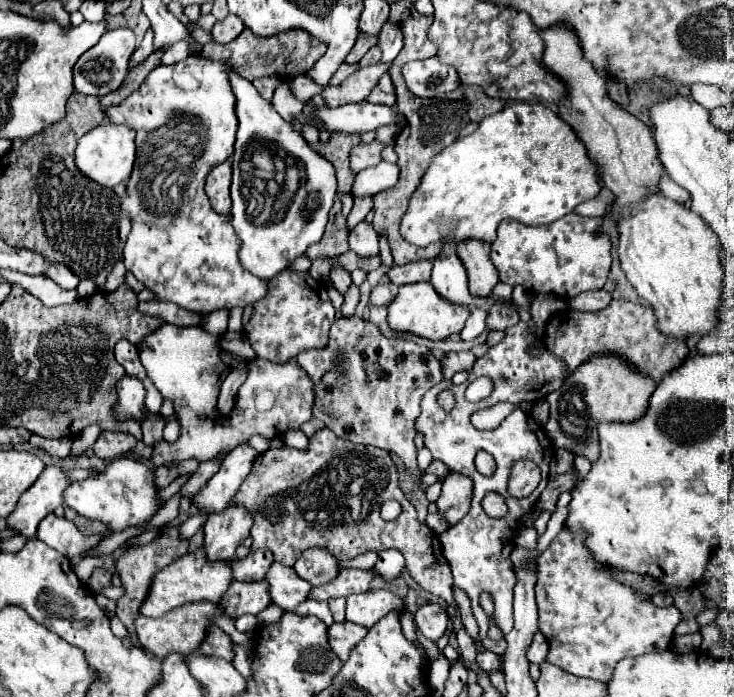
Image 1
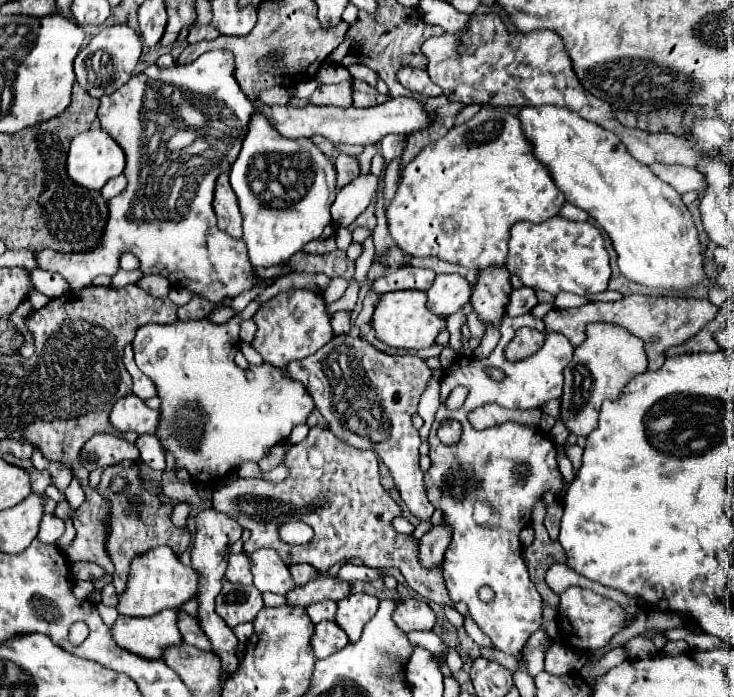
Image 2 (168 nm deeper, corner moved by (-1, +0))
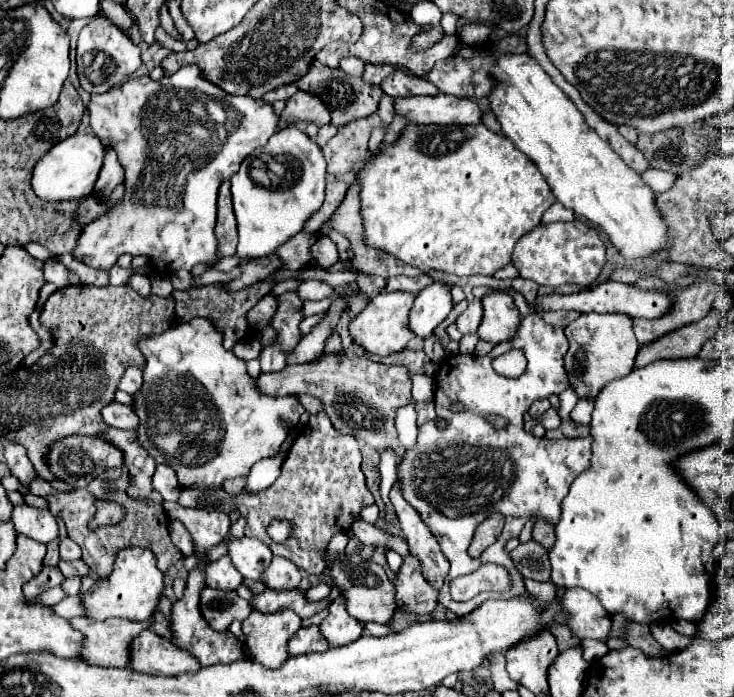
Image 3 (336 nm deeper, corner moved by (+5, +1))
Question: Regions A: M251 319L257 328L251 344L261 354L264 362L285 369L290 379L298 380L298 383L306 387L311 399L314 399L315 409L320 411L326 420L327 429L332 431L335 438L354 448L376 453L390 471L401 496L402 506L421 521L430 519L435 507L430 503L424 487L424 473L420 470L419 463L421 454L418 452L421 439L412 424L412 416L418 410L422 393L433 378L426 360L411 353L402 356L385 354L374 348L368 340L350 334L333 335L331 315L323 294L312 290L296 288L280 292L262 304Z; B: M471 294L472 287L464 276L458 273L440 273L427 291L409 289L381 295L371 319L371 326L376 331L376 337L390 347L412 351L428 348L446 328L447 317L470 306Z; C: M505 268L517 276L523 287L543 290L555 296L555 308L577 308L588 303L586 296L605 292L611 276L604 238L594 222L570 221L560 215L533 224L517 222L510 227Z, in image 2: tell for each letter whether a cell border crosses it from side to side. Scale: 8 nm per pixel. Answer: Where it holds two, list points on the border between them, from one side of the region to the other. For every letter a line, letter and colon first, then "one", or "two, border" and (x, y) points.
A: two, border (333, 336), (310, 355), (294, 359), (284, 368)
B: two, border (426, 291), (426, 306), (435, 313), (447, 316)
C: two, border (555, 296), (561, 292), (571, 292), (584, 297)

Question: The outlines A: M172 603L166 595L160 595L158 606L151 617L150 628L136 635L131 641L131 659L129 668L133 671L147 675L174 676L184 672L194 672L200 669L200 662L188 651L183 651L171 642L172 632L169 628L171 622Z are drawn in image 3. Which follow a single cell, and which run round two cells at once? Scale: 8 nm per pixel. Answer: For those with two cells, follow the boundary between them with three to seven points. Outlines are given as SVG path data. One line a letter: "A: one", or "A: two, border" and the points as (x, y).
A: two, border (148, 628), (159, 634), (170, 640)

